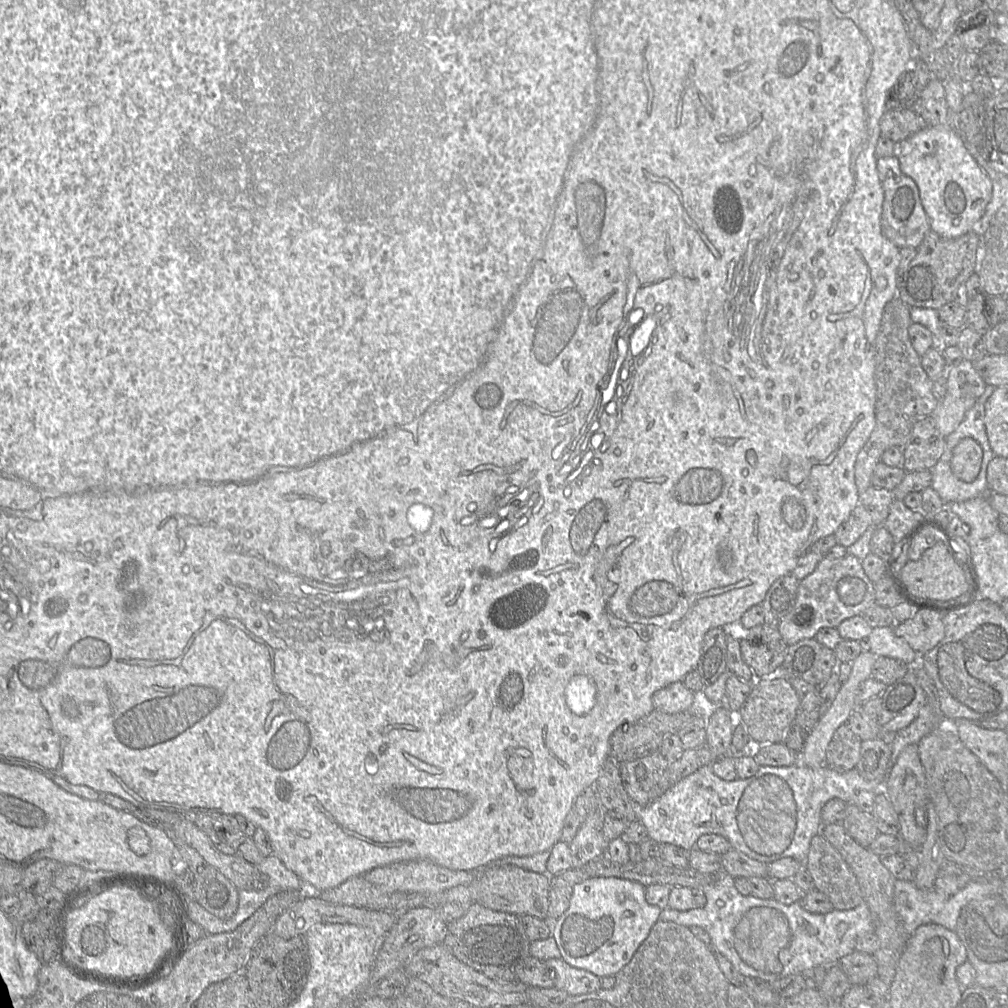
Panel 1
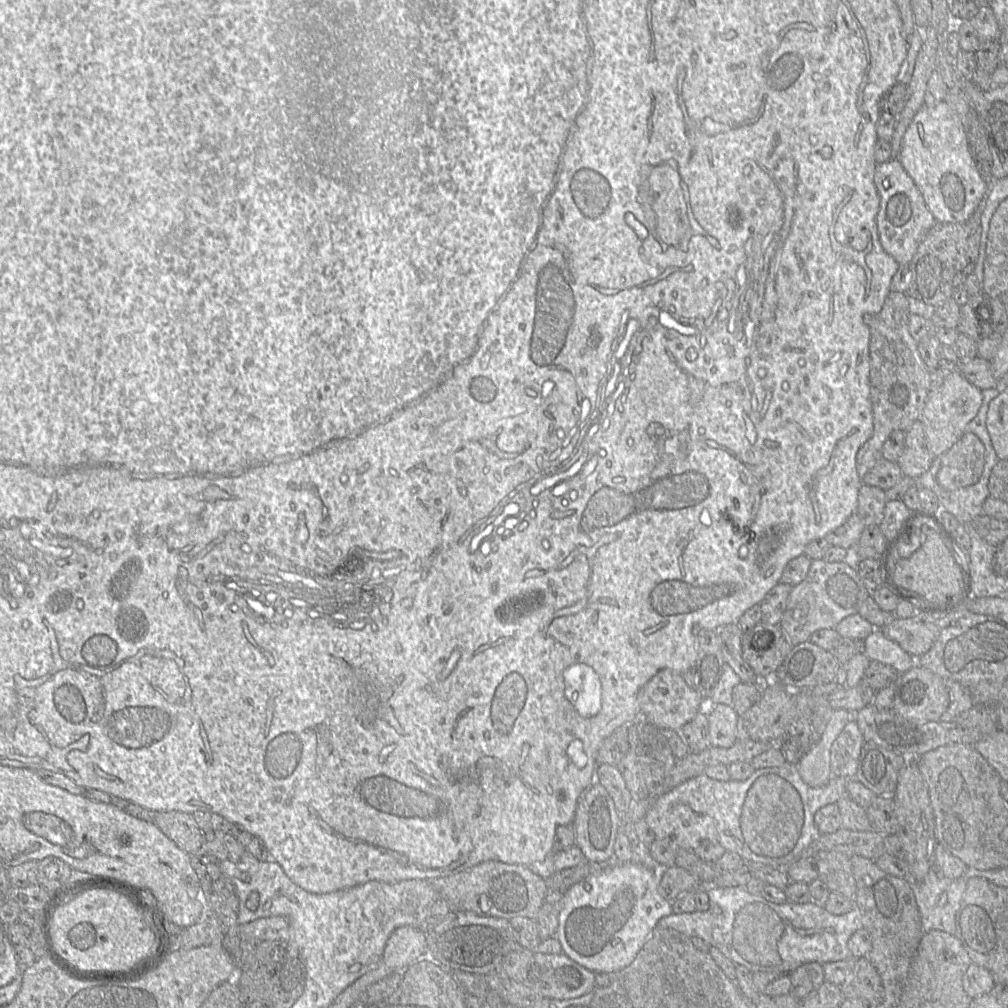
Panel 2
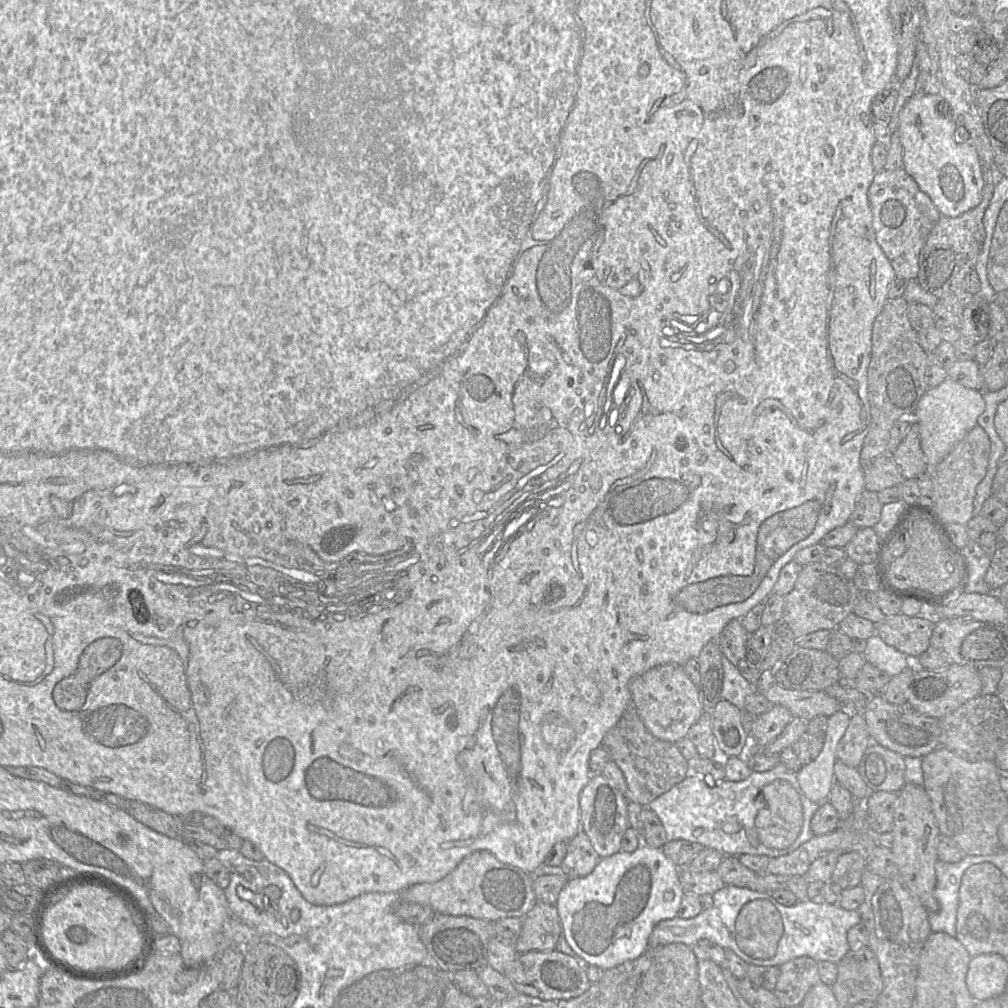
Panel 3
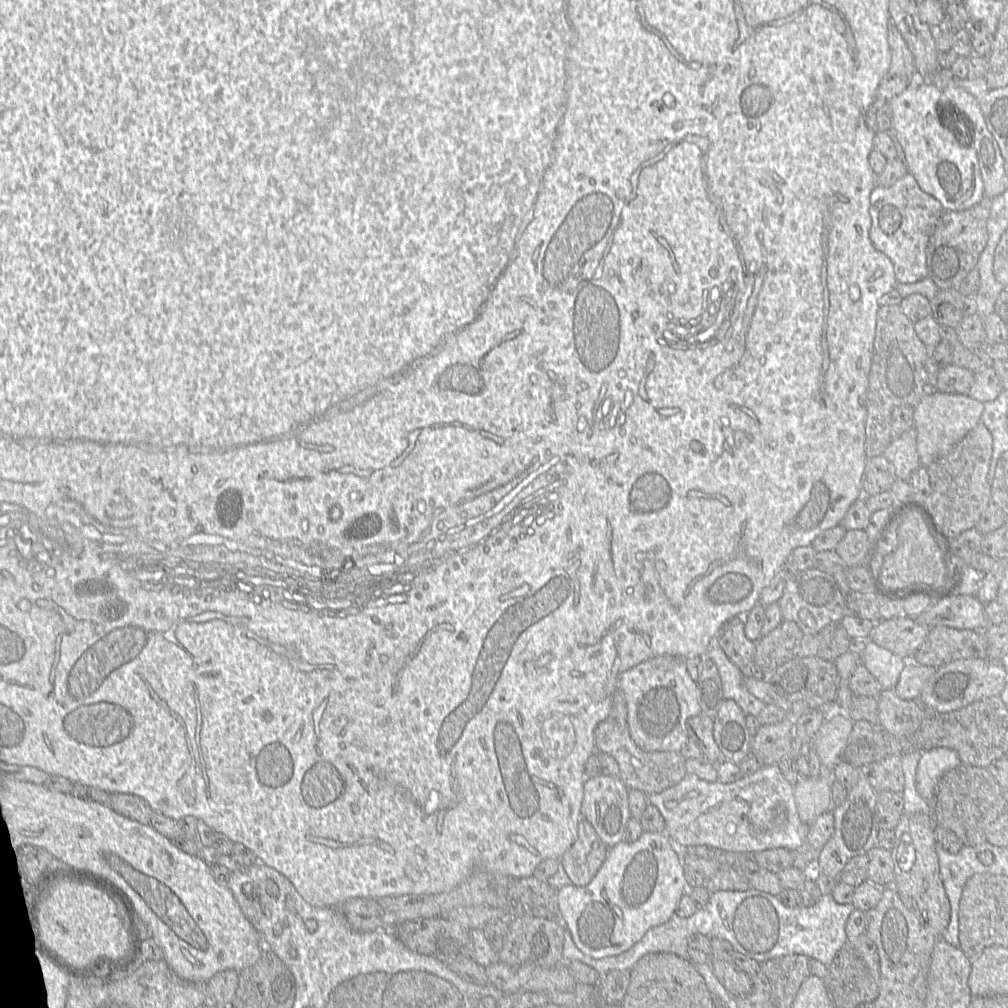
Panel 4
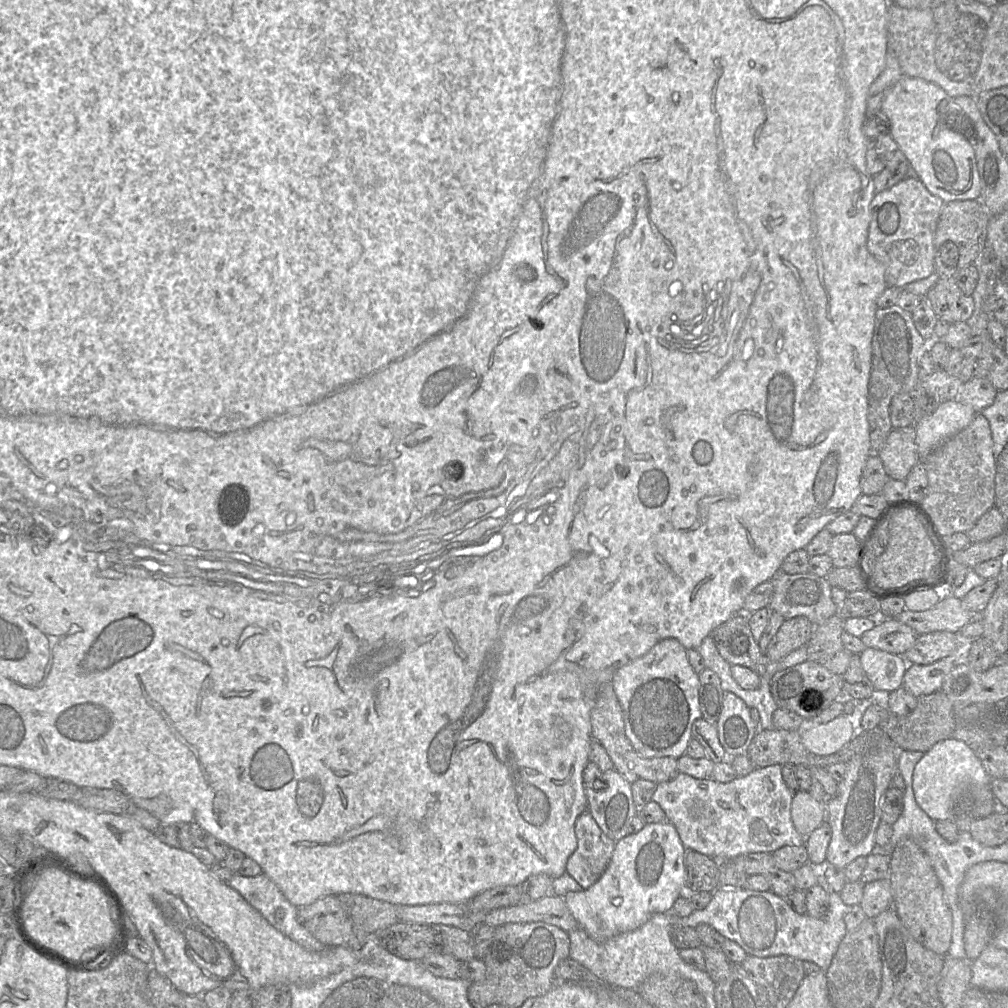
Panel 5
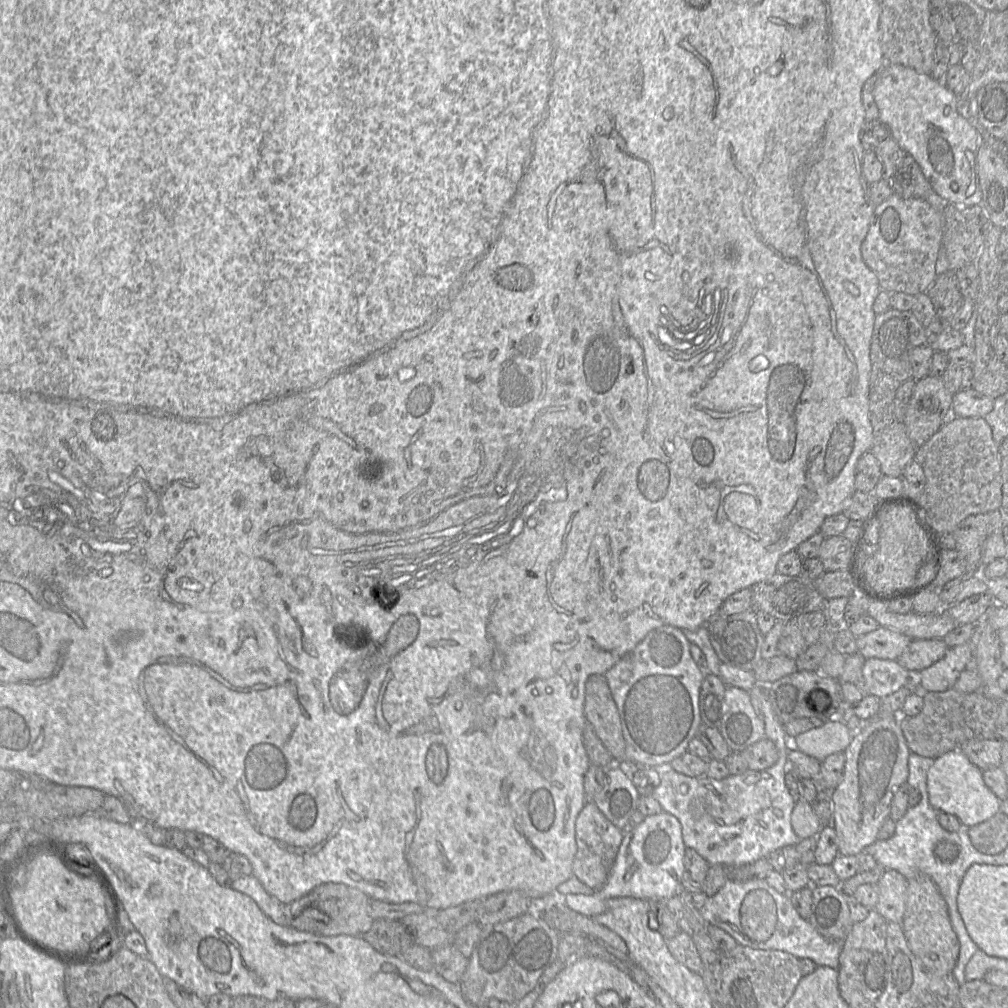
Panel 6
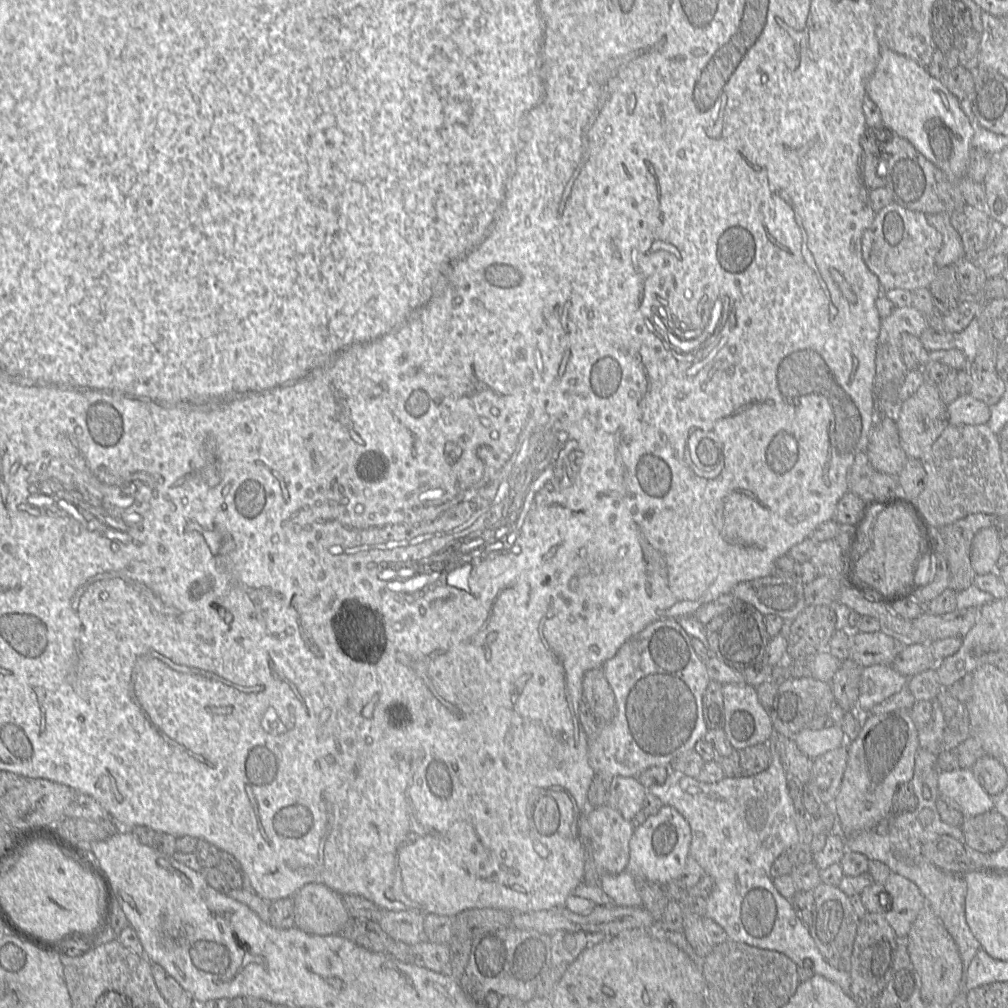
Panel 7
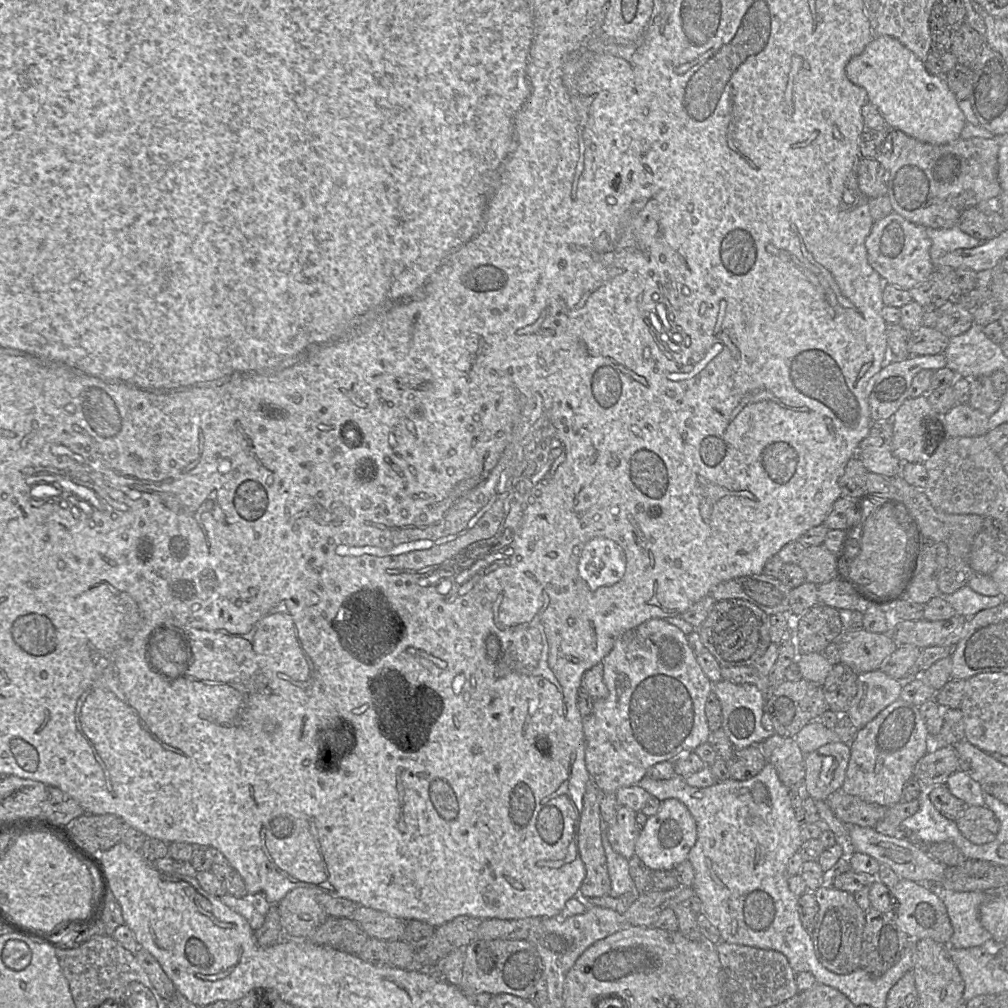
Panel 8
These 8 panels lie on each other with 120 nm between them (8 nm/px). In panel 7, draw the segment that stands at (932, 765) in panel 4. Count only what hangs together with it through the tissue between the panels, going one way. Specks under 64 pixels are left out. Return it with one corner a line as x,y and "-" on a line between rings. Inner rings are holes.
971,769
939,772
937,786
939,796
960,810
964,817
993,809
992,797
983,789

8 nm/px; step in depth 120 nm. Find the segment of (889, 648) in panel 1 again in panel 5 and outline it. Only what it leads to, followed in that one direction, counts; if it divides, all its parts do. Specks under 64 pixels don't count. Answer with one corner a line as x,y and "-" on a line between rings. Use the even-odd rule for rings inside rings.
866,647
859,656
862,668
878,697
902,687
908,666
903,655

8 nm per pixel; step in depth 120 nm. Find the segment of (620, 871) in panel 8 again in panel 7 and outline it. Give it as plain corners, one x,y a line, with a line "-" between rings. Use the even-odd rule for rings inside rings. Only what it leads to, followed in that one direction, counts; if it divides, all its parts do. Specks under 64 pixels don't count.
626,869
619,874
603,874
599,887
612,900
612,905
638,907
642,899
635,886
634,877

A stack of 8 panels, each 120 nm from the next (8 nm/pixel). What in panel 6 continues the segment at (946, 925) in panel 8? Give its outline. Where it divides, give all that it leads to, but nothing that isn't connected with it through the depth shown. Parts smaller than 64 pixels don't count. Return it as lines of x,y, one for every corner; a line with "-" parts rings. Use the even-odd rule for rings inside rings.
885,869
876,886
878,902
874,908
887,922
901,924
906,908
908,879
895,870

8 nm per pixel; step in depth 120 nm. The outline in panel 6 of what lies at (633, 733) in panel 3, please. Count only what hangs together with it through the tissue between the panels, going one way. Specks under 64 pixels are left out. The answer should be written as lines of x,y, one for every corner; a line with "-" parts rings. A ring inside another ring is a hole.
604,674
591,675
585,684
584,714
614,763
626,766
620,716

